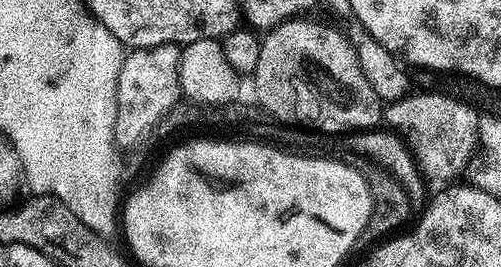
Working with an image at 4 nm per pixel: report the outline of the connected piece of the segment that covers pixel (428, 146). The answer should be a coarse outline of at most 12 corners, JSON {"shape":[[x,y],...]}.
{"shape":[[445,93],[388,102],[383,121],[430,182],[478,152],[478,110]]}

